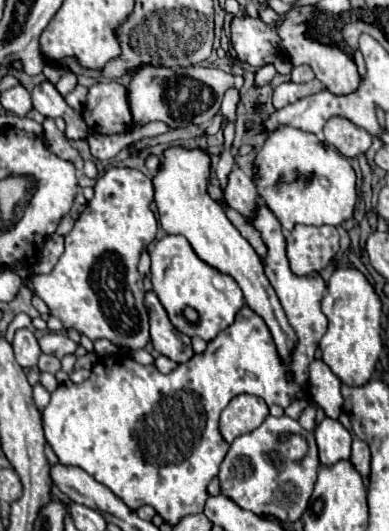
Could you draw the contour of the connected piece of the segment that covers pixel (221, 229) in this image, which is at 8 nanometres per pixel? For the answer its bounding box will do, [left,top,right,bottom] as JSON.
[152,147,298,365]

